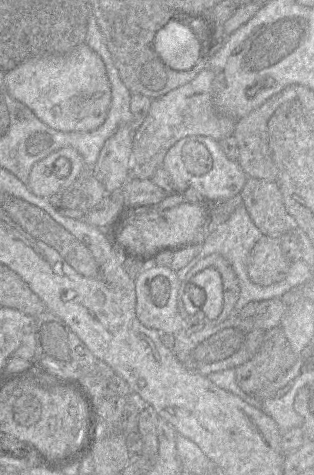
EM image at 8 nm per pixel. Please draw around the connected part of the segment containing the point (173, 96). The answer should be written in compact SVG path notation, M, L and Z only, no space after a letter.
M206 67L189 83L152 100L142 123L135 124L132 139L130 177L150 179L162 167L167 151L180 139L188 136L206 136L216 141L233 136L237 120L220 113L213 103L214 71Z

